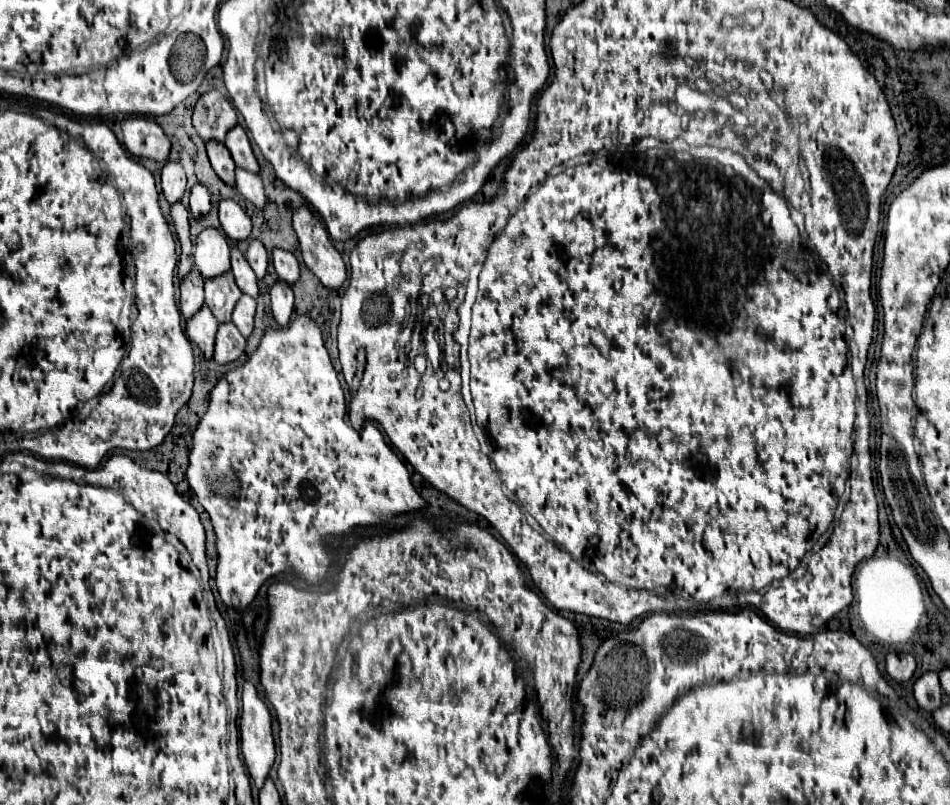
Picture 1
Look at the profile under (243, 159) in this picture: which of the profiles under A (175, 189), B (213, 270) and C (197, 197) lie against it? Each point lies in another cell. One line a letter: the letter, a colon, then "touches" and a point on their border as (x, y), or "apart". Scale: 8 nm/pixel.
A: apart
B: apart
C: apart

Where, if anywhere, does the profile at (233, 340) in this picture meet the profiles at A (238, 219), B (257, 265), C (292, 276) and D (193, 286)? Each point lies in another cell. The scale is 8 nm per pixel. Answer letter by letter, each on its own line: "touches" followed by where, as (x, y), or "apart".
A: apart
B: apart
C: apart
D: apart

